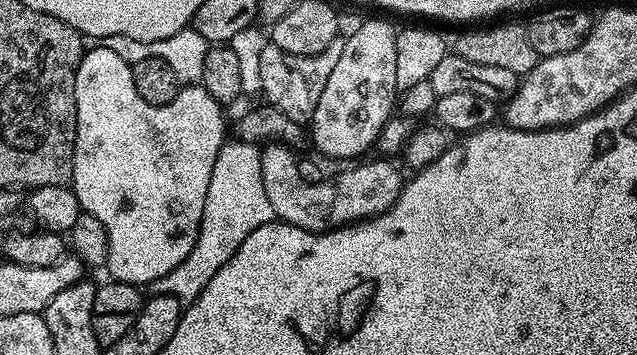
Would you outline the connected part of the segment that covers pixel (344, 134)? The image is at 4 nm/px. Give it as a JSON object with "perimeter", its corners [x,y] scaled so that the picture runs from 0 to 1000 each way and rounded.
{"perimeter":[[[576,54],[542,107],[542,138],[523,208],[510,237],[498,307],[485,349],[485,392],[495,400],[502,439],[557,454],[595,400],[608,338],[623,301],[623,104],[622,79],[601,54]]]}

